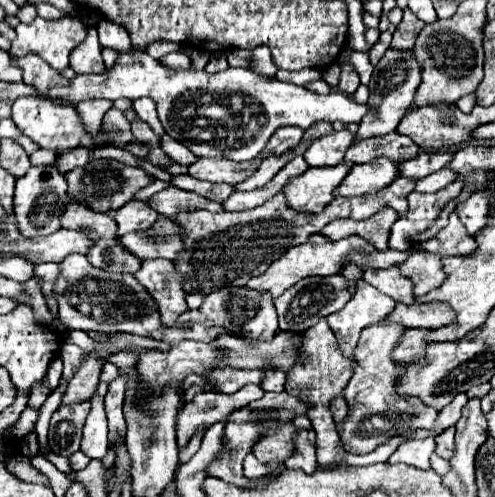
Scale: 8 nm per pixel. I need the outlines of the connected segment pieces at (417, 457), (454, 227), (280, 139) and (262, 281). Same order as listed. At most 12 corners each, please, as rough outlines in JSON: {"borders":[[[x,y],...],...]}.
{"borders":[[[434,438],[398,446],[388,464],[410,464],[428,470]],[[456,212],[432,240],[418,244],[426,252],[464,256],[476,250]],[[278,128],[262,158],[294,148],[302,128]],[[322,234],[294,246],[246,284],[284,290],[308,276],[332,276],[352,250],[372,252],[360,236],[338,242]]]}

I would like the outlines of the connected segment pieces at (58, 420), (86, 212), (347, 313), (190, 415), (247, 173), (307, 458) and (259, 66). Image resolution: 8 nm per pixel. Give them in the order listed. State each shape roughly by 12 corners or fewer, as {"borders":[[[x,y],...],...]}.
{"borders":[[[90,402],[52,414],[48,444],[54,454],[80,450]],[[70,204],[62,228],[86,230],[94,248],[92,266],[134,274],[140,260],[118,241],[108,214]],[[364,280],[344,310],[328,316],[342,356],[396,302]],[[258,384],[234,394],[200,392],[176,418],[178,446],[234,408],[262,398]],[[200,158],[190,176],[238,184],[258,170],[260,160],[236,164],[226,158]],[[312,428],[294,436],[294,456],[286,468],[314,472],[316,434]],[[270,48],[252,50],[254,70],[274,76],[278,66],[272,64]]]}

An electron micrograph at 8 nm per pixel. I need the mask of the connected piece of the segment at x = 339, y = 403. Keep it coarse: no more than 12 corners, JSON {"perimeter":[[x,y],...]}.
{"perimeter":[[336,396],[330,404],[334,422],[340,422],[348,414],[346,400]]}

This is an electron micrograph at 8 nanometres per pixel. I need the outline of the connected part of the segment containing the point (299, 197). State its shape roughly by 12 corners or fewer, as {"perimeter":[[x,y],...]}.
{"perimeter":[[348,166],[308,168],[282,190],[296,212],[318,214]]}

